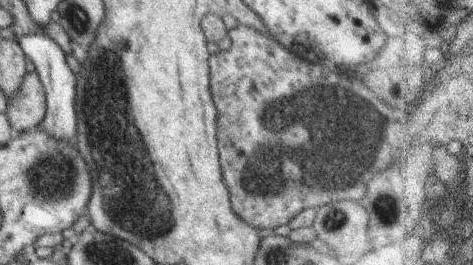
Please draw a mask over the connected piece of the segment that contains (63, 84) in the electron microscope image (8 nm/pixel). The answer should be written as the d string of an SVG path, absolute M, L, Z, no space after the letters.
M34 32L30 36L20 38L18 43L27 59L34 64L45 91L47 108L44 119L40 123L41 129L49 134L53 140L74 143L76 141L76 113L74 113L76 75L68 65L65 53L47 33L44 33L44 37L40 37L41 34Z

